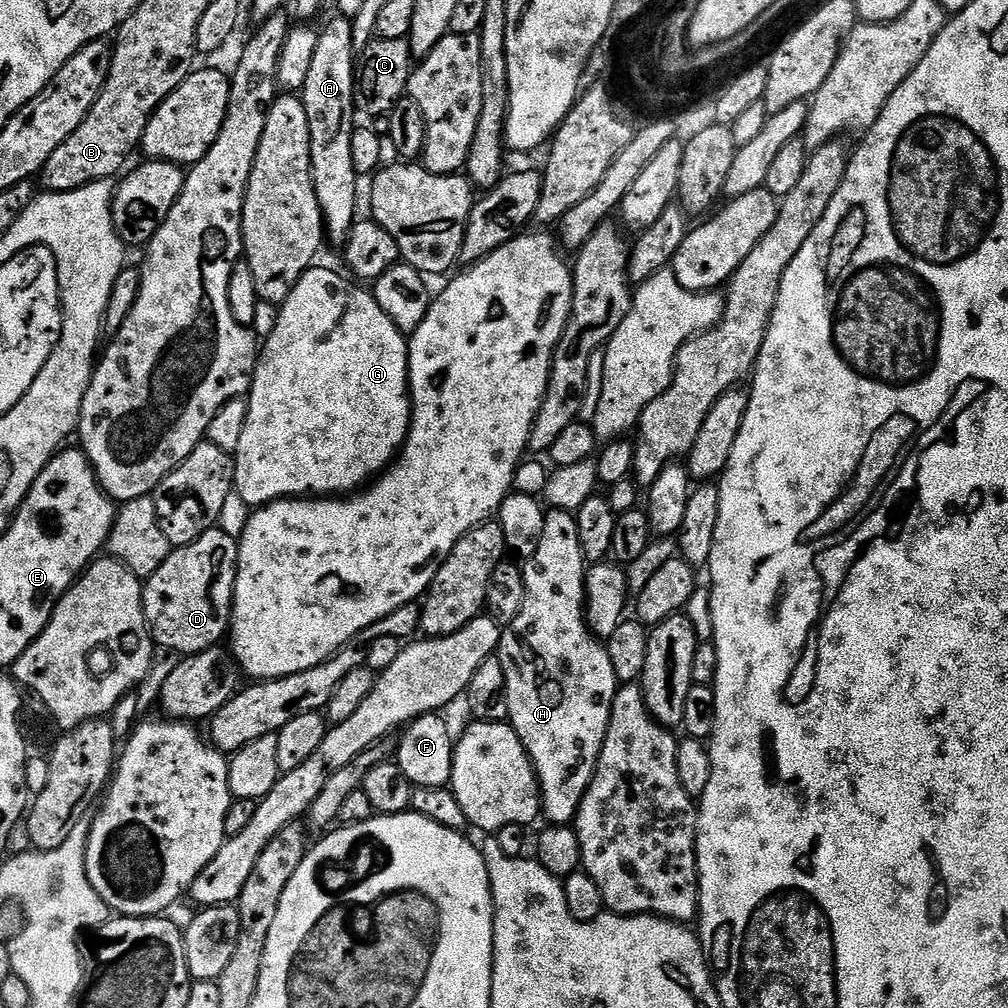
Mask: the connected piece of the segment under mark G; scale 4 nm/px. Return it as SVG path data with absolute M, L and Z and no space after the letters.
M309 268L302 274L294 290L290 290L284 303L279 305L274 330L259 349L256 373L252 376L252 386L246 397L248 413L245 416L241 441L234 453L234 491L249 506L263 506L285 498L332 498L337 494L351 494L367 485L377 474L383 473L404 447L404 440L408 437L408 423L412 420L408 386L408 340L405 333L398 331L394 322L386 318L386 310L378 306L375 295L369 289L368 292L364 289L367 287L348 280L343 280L338 273L331 272L328 268Z

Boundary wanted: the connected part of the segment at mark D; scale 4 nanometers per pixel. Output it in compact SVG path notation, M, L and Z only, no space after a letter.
M215 526L188 545L173 547L152 576L143 581L144 622L161 649L192 656L217 647L219 640L229 635L237 562L238 540Z

